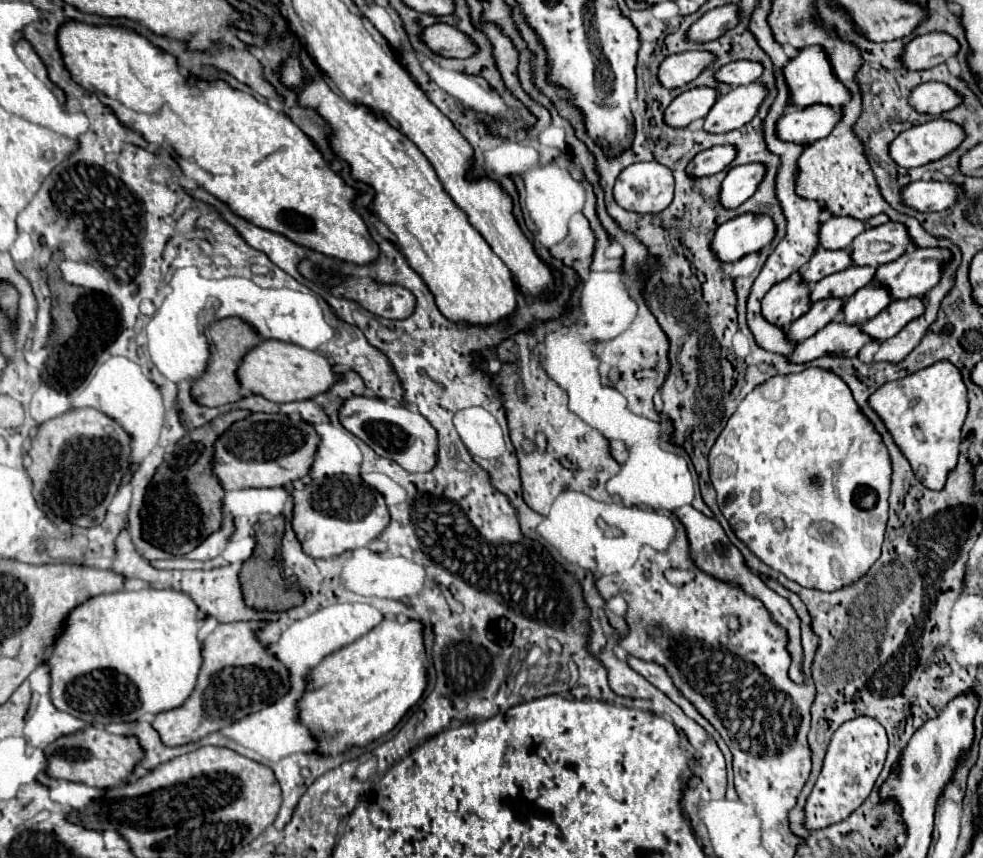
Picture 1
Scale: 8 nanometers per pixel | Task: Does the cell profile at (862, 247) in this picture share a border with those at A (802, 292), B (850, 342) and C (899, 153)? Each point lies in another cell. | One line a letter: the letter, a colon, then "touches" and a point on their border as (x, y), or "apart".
A: apart
B: apart
C: apart

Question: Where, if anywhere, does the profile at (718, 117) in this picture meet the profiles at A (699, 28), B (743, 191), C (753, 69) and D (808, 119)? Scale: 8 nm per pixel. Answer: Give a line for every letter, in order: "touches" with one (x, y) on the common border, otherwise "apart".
A: apart
B: apart
C: touches (746, 84)
D: apart

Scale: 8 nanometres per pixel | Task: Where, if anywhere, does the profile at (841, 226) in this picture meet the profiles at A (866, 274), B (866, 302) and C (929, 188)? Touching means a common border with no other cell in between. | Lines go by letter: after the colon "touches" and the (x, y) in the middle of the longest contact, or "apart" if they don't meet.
A: apart
B: apart
C: apart

